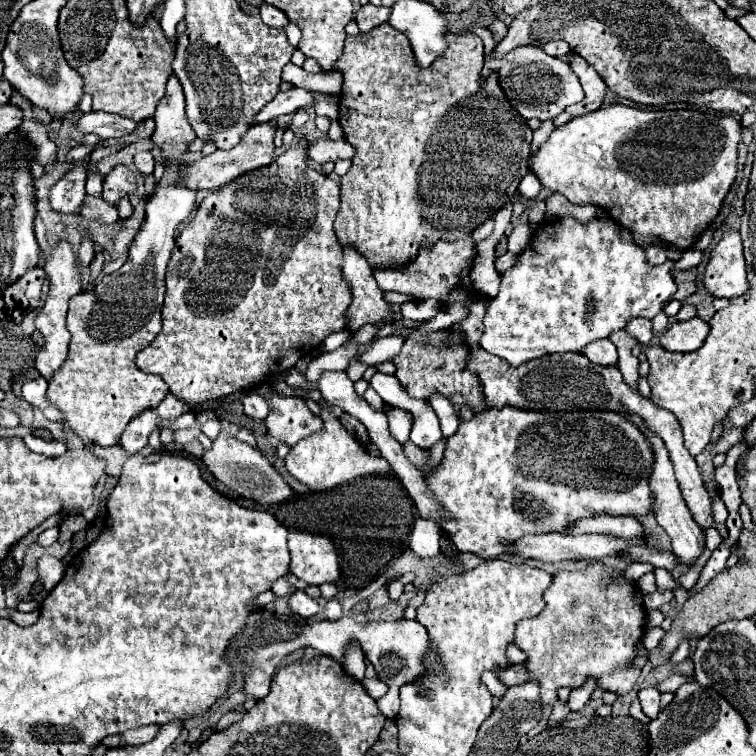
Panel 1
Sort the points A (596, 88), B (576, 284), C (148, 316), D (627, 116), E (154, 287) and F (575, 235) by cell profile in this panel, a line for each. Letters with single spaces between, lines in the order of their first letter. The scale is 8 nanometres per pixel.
A
B F
C E
D

